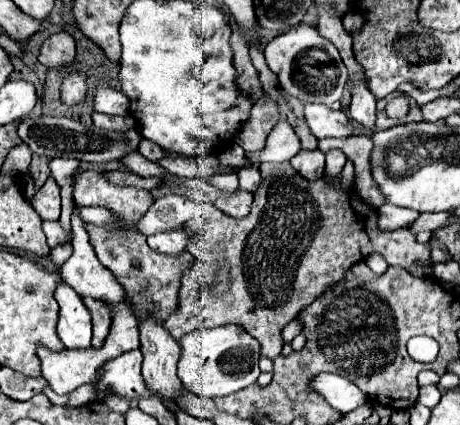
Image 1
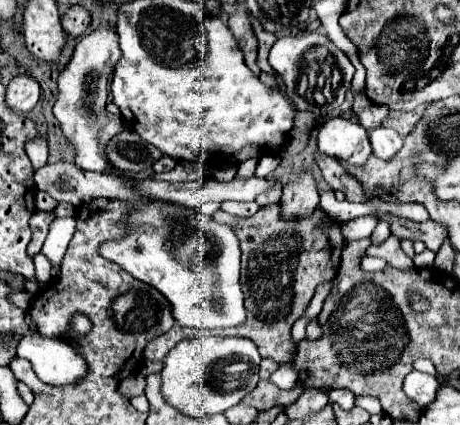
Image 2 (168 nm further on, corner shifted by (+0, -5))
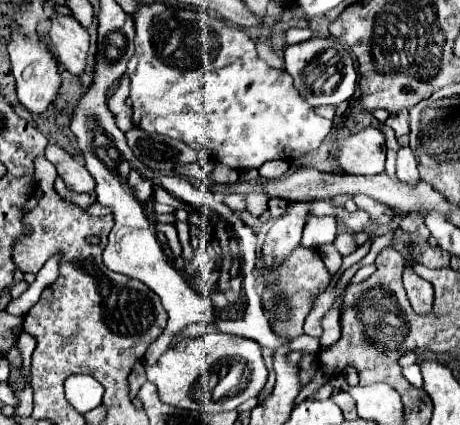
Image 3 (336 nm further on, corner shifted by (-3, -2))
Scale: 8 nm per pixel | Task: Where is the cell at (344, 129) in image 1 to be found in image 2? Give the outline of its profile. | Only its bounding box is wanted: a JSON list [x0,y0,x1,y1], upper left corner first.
[317,117,373,165]

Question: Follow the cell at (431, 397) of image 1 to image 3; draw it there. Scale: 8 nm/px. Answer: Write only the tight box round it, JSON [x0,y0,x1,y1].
[402,364,422,388]

